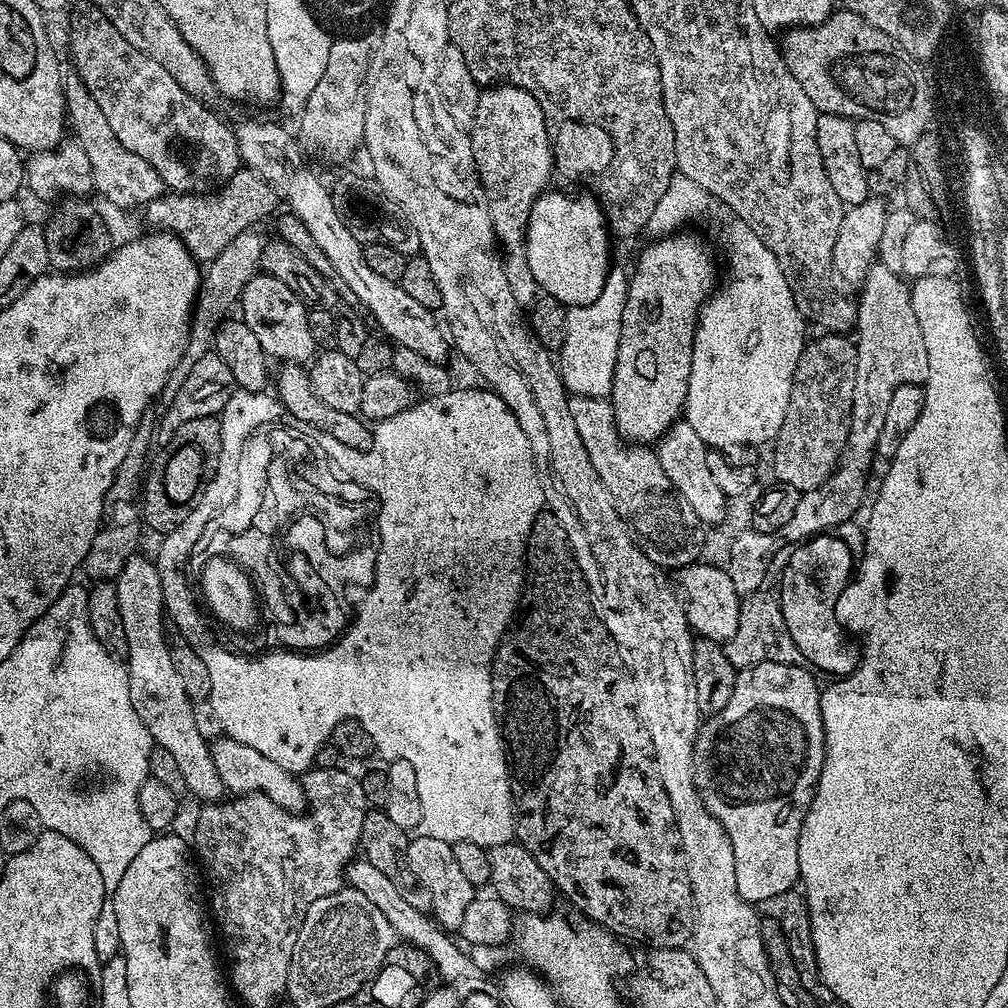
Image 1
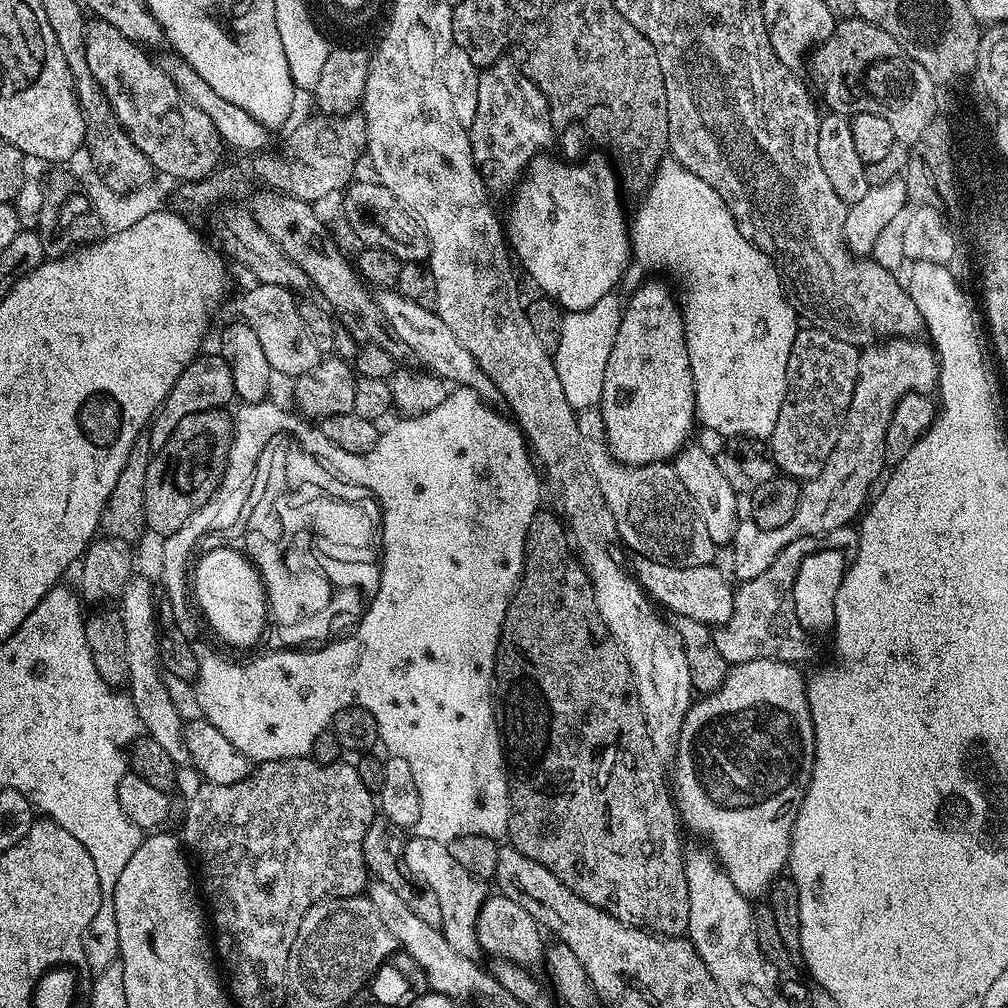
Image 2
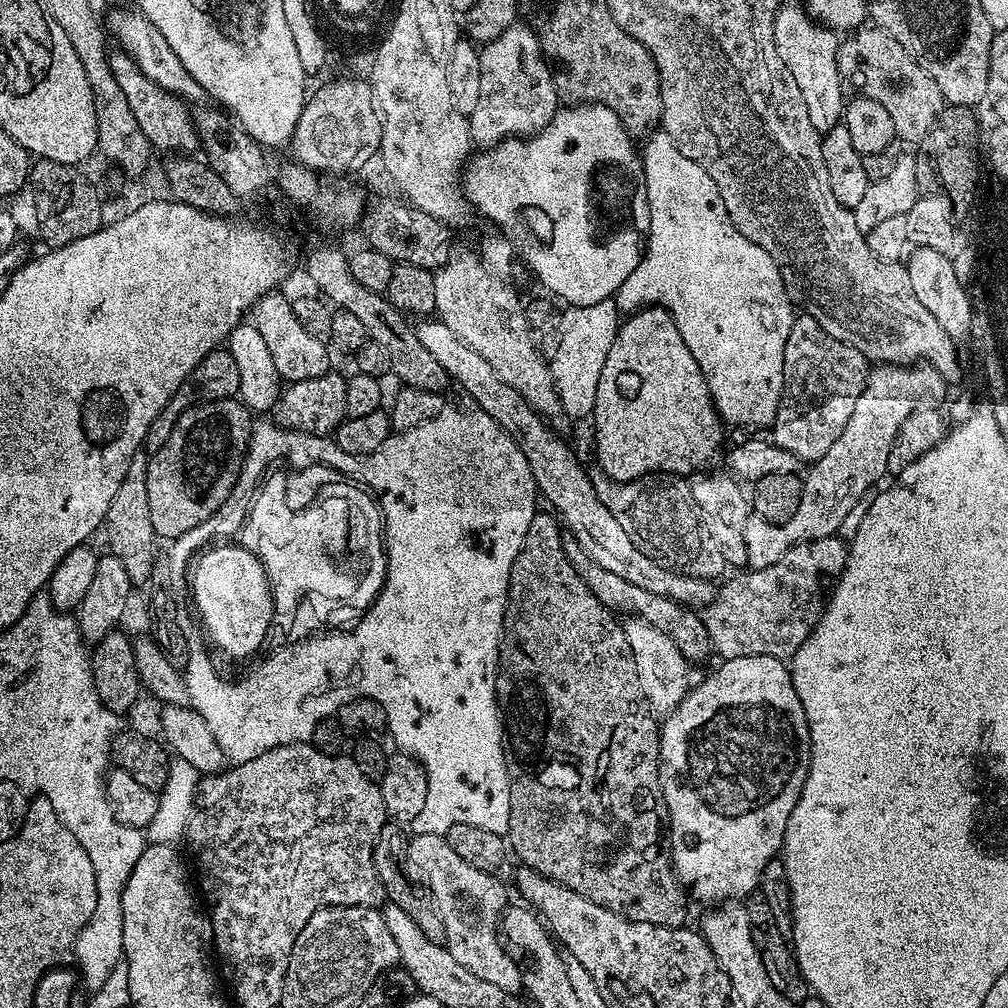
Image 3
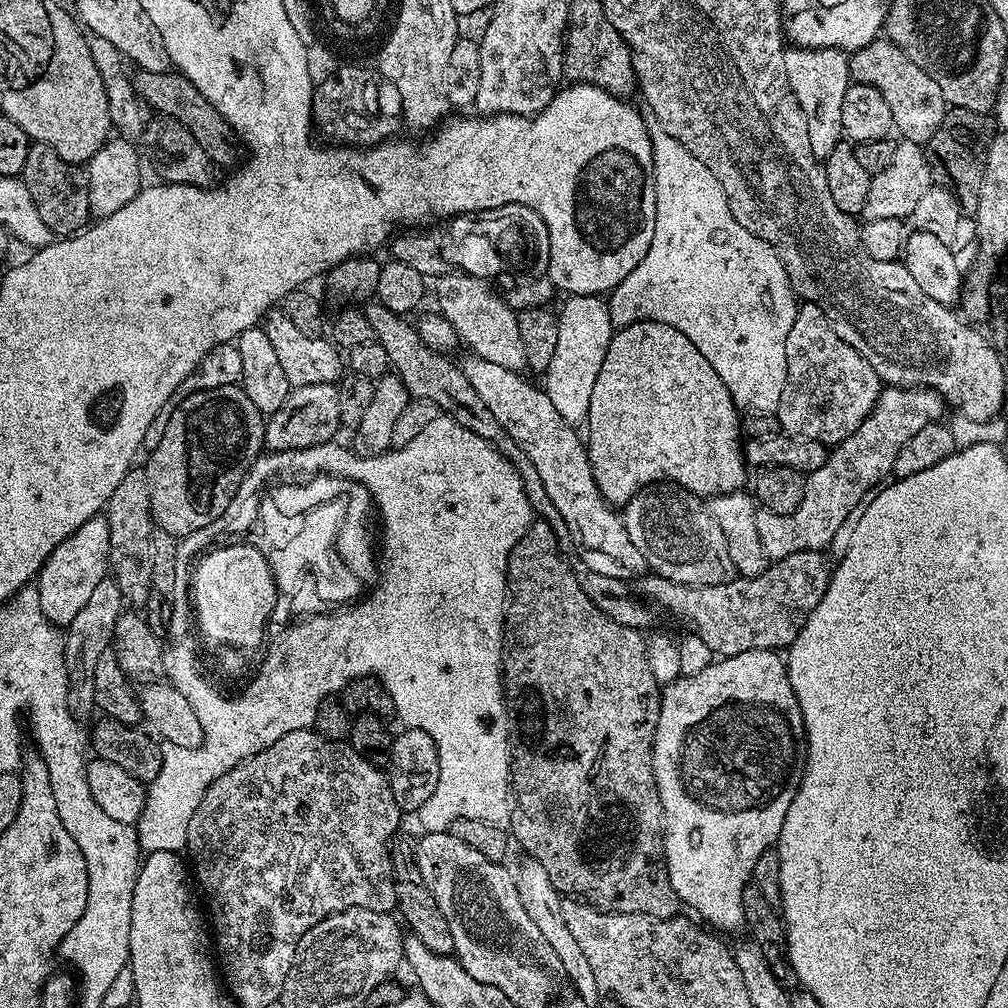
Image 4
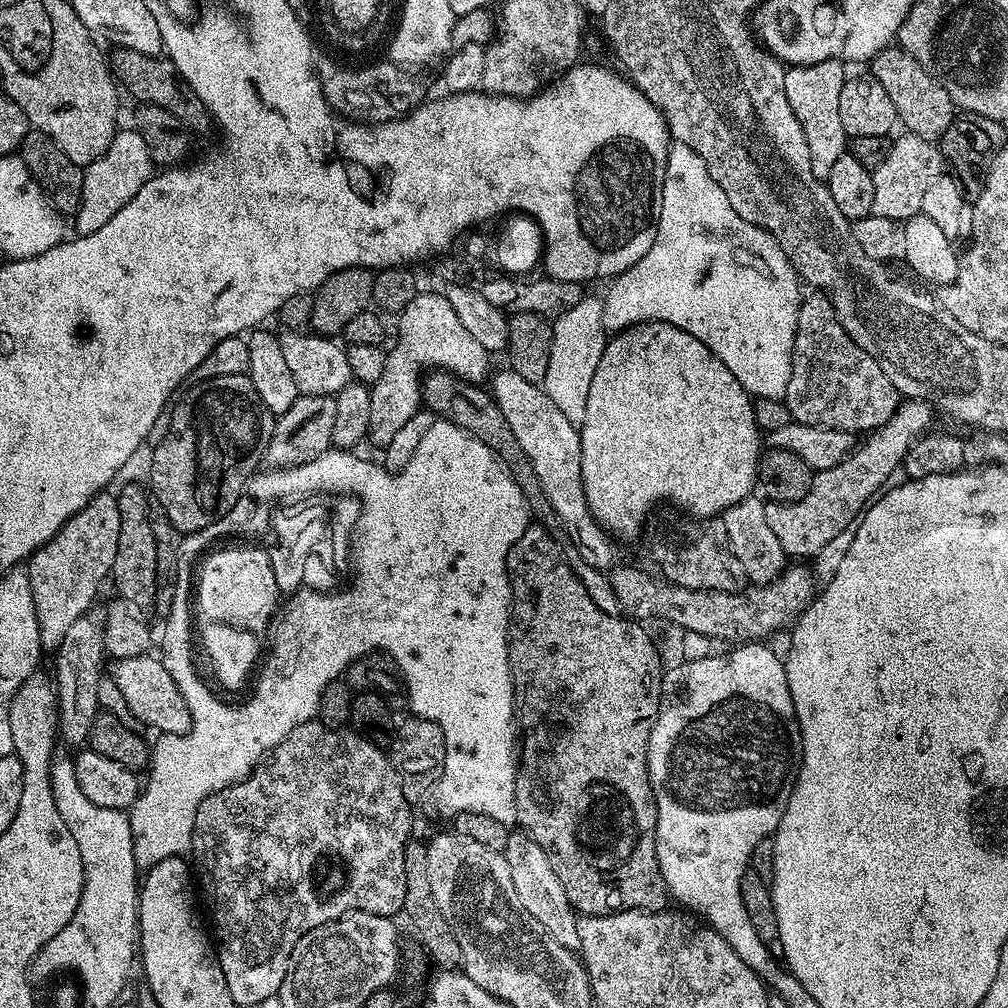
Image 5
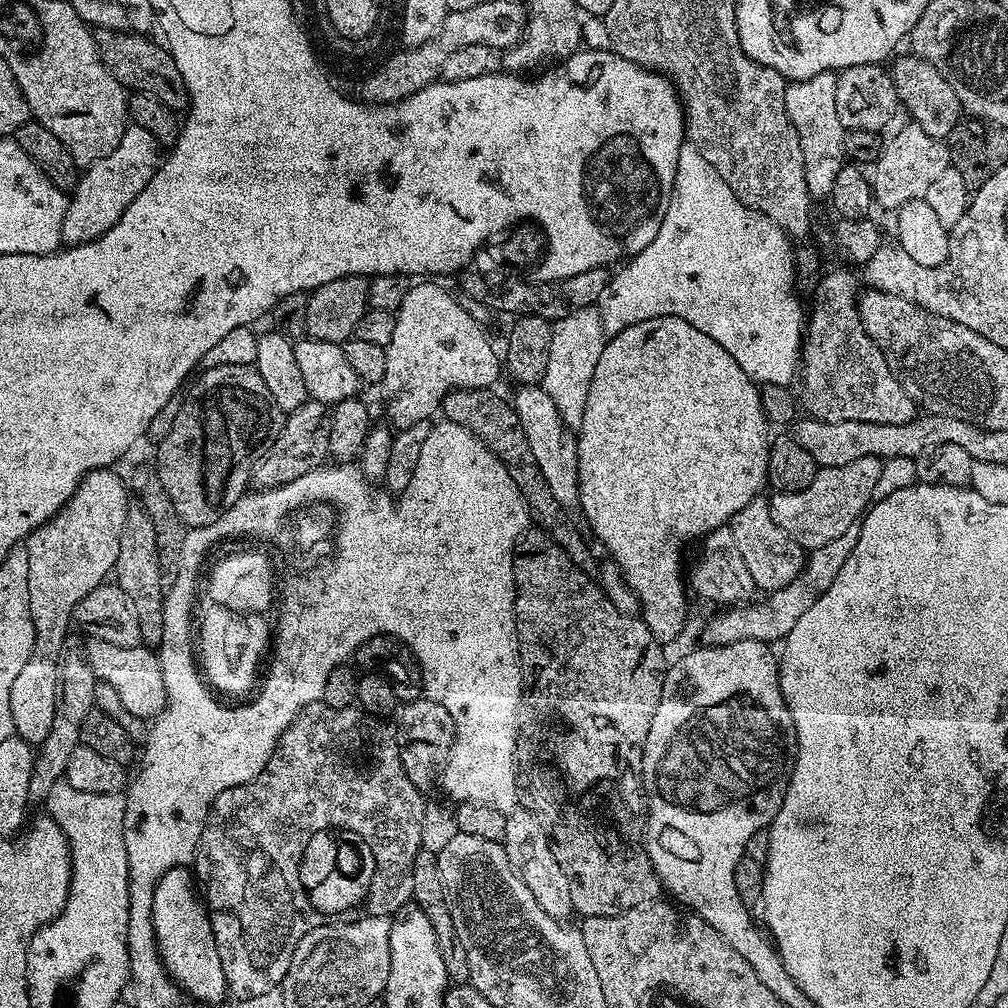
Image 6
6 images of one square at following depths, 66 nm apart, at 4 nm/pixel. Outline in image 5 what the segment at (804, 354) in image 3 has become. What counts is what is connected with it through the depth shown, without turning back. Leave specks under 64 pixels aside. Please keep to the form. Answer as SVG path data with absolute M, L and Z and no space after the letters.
M812 290L800 302L790 382L782 401L795 423L867 434L895 414L902 397L890 378L882 374L878 362L846 334L827 295Z

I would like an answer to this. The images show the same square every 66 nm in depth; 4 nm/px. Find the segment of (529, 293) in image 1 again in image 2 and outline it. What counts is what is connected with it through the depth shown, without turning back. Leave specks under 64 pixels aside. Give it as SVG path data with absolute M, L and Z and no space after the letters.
M501 58L487 65L478 78L478 110L468 137L476 167L492 194L515 189L528 165L554 140L550 106L531 75L521 72L508 58Z

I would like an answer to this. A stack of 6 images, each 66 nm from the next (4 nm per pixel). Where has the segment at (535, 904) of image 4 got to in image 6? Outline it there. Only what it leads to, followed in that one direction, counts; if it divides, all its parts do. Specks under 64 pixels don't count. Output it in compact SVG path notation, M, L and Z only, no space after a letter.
M517 806L517 808L506 815L506 834L502 841L508 861L526 882L530 894L550 914L555 920L567 921L568 915L573 915L574 909L570 902L570 882L566 882L566 874L558 866L556 856L552 852L550 837L541 824L539 818L533 812L528 811L527 807Z

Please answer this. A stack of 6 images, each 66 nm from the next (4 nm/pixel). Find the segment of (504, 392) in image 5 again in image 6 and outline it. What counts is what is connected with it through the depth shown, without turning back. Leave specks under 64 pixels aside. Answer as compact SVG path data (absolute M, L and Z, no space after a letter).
M525 384L515 390L517 391L516 397L511 397L510 403L522 422L526 442L530 442L530 452L534 454L534 462L538 462L542 470L542 478L546 478L546 486L550 486L550 494L554 494L554 498L558 498L558 502L564 508L575 509L580 498L575 439L566 431L558 414L558 408L554 406L554 400L550 398L545 388Z

